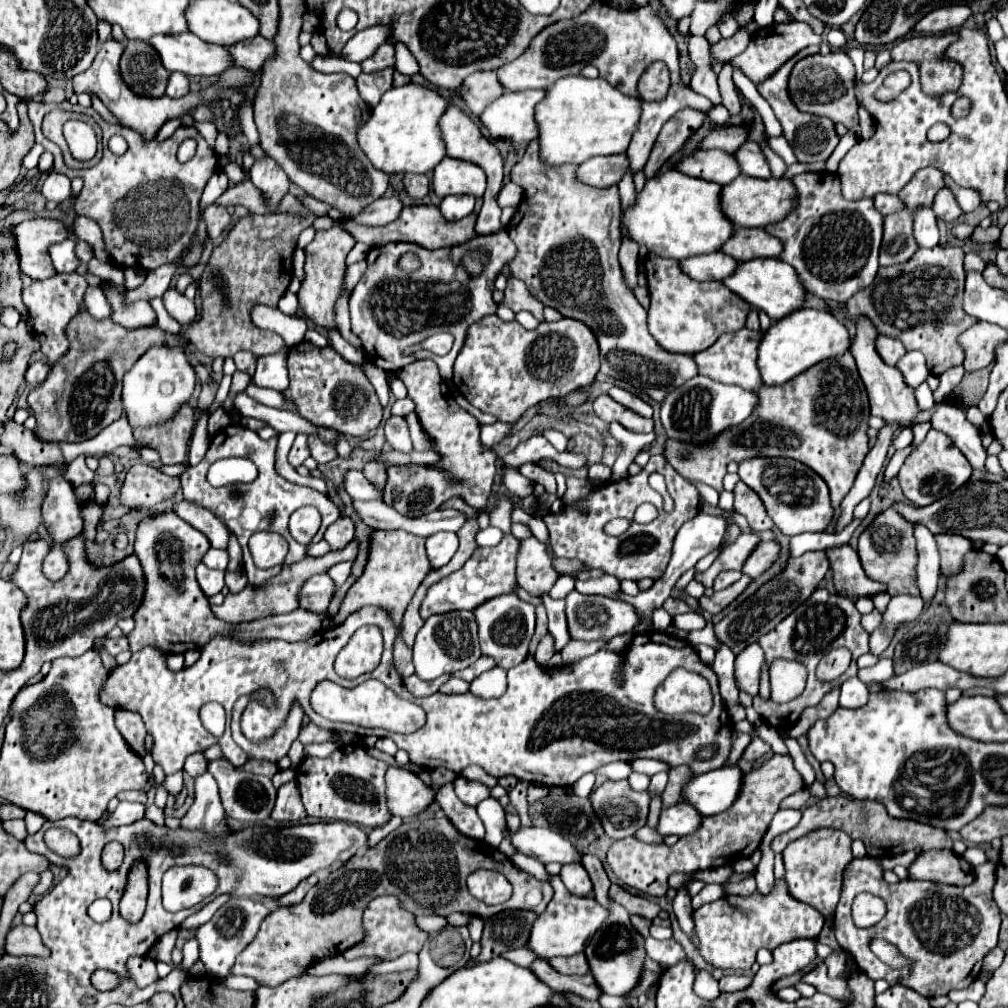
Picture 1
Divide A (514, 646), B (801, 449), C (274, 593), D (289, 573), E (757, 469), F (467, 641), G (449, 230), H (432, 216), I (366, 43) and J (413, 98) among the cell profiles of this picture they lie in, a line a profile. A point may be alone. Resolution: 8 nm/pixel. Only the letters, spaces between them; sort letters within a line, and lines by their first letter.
A
B
C D
E
F
G H
I
J

